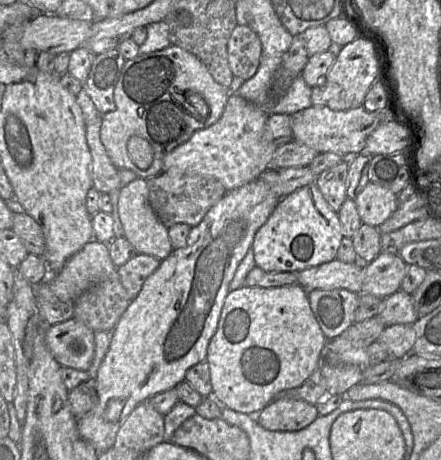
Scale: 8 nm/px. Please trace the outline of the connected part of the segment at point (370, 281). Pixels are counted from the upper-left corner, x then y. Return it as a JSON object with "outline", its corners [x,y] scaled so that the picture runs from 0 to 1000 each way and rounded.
{"outline":[[[862,548],[850,563],[825,574],[823,639],[875,648],[909,630],[923,591],[923,572],[893,550]]]}

